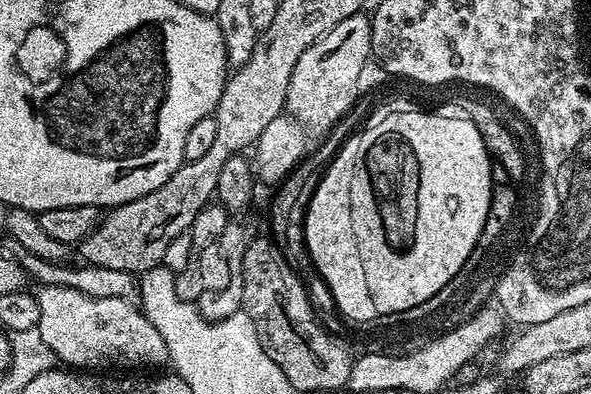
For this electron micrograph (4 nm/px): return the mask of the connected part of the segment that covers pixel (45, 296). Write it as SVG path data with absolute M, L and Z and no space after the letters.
M53 285L54 287L37 288L36 294L38 296L38 304L40 305L40 321L36 330L40 333L40 337L44 337L44 343L52 349L54 355L74 369L110 369L106 367L150 367L146 369L158 369L163 362L164 364L169 360L170 354L164 345L164 337L160 337L160 329L156 329L156 325L152 325L152 321L148 321L148 317L142 312L141 306L135 305L129 299L121 299L120 297L96 297L84 293L80 289L72 289L71 287L64 287L61 285Z

